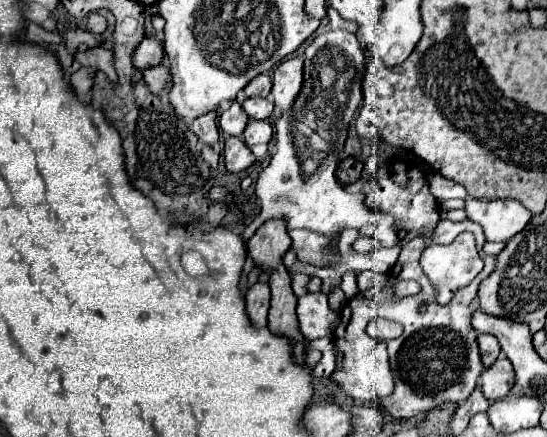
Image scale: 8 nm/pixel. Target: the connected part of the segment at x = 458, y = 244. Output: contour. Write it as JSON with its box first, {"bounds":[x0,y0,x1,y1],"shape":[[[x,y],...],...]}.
{"bounds":[421,232,483,305],"shape":[[[463,232],[453,240],[449,246],[439,246],[439,244],[429,244],[423,254],[421,254],[421,268],[429,276],[429,280],[437,286],[438,303],[440,305],[448,304],[457,290],[467,286],[481,270],[483,270],[483,260],[477,254],[475,248],[475,238],[469,232]]]}

